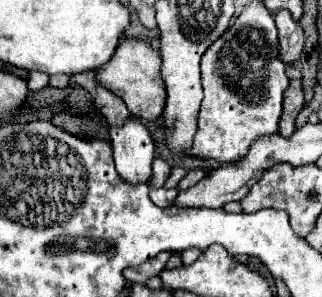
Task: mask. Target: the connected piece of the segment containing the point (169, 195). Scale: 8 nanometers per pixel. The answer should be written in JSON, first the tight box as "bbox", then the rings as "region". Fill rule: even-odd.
{"bbox":[150,187,176,207],"region":[[[150,187],[150,199],[160,207],[170,207],[176,199],[176,189],[152,189]]]}

